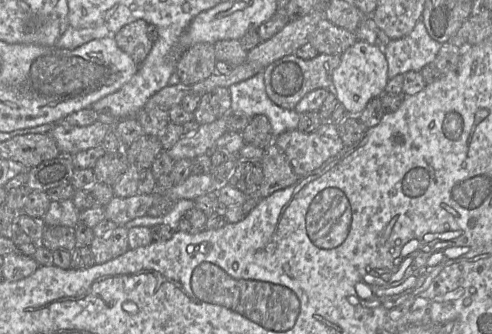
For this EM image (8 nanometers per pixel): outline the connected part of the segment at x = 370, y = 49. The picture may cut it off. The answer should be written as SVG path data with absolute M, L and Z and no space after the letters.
M356 41L340 56L340 64L332 74L331 90L349 115L358 116L372 98L386 93L388 80L388 62L383 47Z

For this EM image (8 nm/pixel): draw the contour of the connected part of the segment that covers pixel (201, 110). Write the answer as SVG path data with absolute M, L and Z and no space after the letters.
M217 87L201 95L194 120L200 125L211 123L231 111L231 96L226 87Z

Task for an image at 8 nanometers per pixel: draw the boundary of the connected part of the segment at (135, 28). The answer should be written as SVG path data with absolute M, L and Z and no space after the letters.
M136 20L124 25L113 37L118 47L139 65L153 47L147 27L148 23L145 20Z

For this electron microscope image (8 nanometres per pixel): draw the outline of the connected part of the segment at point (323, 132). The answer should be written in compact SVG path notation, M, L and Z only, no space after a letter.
M324 121L312 132L285 131L276 136L273 143L286 154L298 177L318 169L345 147L337 126L330 121Z

